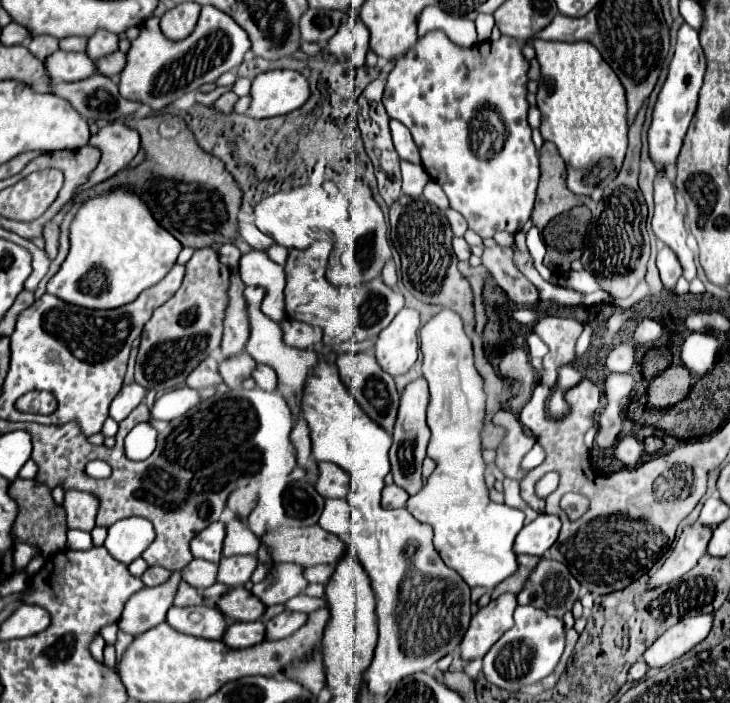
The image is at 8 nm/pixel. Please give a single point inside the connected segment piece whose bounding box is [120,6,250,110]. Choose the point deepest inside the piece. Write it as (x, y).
(159, 70)

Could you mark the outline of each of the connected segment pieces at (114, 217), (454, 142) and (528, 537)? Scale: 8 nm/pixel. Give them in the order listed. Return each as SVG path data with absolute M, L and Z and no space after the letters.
M116 188L116 192L114 190L106 192L80 206L70 224L70 252L62 262L60 270L48 280L46 292L64 300L66 304L76 304L80 308L90 310L120 308L136 300L142 290L160 282L176 264L176 256L180 250L182 250L180 242L152 218L150 210L136 194L126 192L124 188Z
M430 32L424 38L420 38L394 66L394 70L388 74L388 82L384 88L384 98L382 104L388 112L390 118L400 120L410 132L412 138L420 150L420 158L422 158L422 166L424 170L442 186L442 190L446 192L448 200L450 200L450 208L454 208L456 212L460 212L466 222L468 228L472 228L476 234L482 236L482 226L496 226L496 230L508 230L512 234L516 234L522 224L530 218L532 206L534 206L534 198L536 198L536 186L538 186L538 152L536 146L532 142L532 128L526 122L526 112L528 112L528 100L526 100L526 82L528 82L528 60L522 56L522 44L518 40L512 40L510 36L500 36L500 40L496 42L482 42L476 44L472 48L460 48L456 44L452 44L444 32Z
M538 514L536 520L526 524L514 544L516 554L536 554L544 556L556 542L560 532L560 518L552 514Z

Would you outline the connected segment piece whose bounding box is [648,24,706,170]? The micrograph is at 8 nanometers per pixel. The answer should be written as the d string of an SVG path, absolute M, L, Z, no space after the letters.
M682 24L678 30L674 56L668 66L668 76L666 76L666 82L658 94L656 104L654 104L652 122L648 128L648 154L658 170L666 170L678 158L682 138L684 138L688 124L696 112L698 90L702 86L704 70L706 70L706 60L704 60L704 52L702 52L702 46L698 40L698 32L692 26Z

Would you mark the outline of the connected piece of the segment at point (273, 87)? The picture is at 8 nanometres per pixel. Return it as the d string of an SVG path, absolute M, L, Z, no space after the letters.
M270 70L252 80L250 118L274 118L300 108L310 96L308 82L294 70Z

